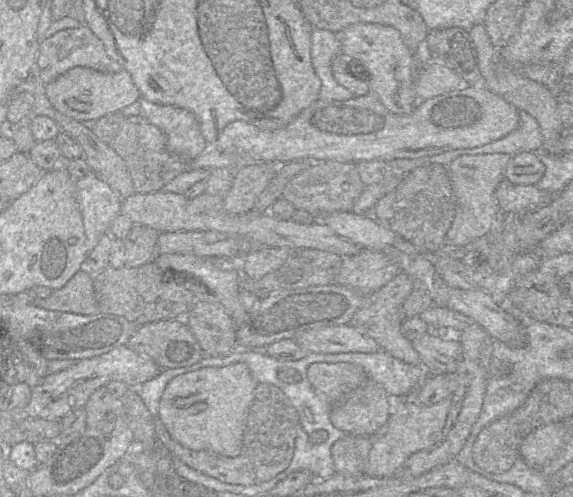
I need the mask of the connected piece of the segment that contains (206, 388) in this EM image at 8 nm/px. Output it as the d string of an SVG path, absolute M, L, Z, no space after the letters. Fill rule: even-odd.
M241 362L177 376L164 389L157 419L186 448L235 457L241 452L245 421L257 384L248 366Z

